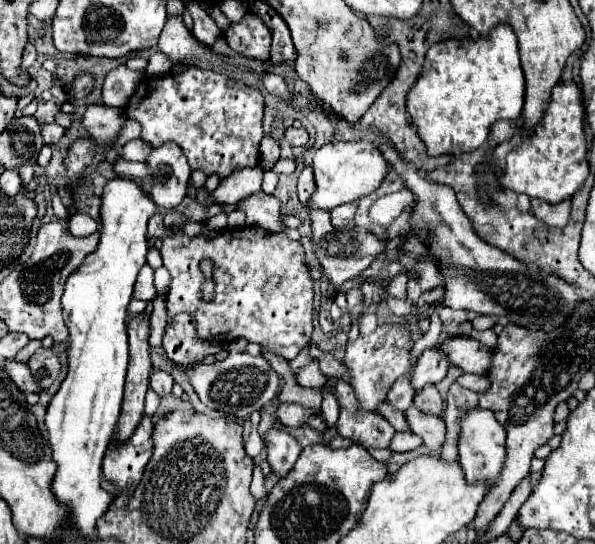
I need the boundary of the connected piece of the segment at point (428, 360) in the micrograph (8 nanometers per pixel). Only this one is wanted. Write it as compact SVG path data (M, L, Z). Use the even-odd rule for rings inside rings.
M439 344L427 348L415 362L413 366L413 386L417 390L421 390L421 386L427 386L427 384L435 384L435 382L441 382L447 374L447 368L449 368L449 358L441 352Z

